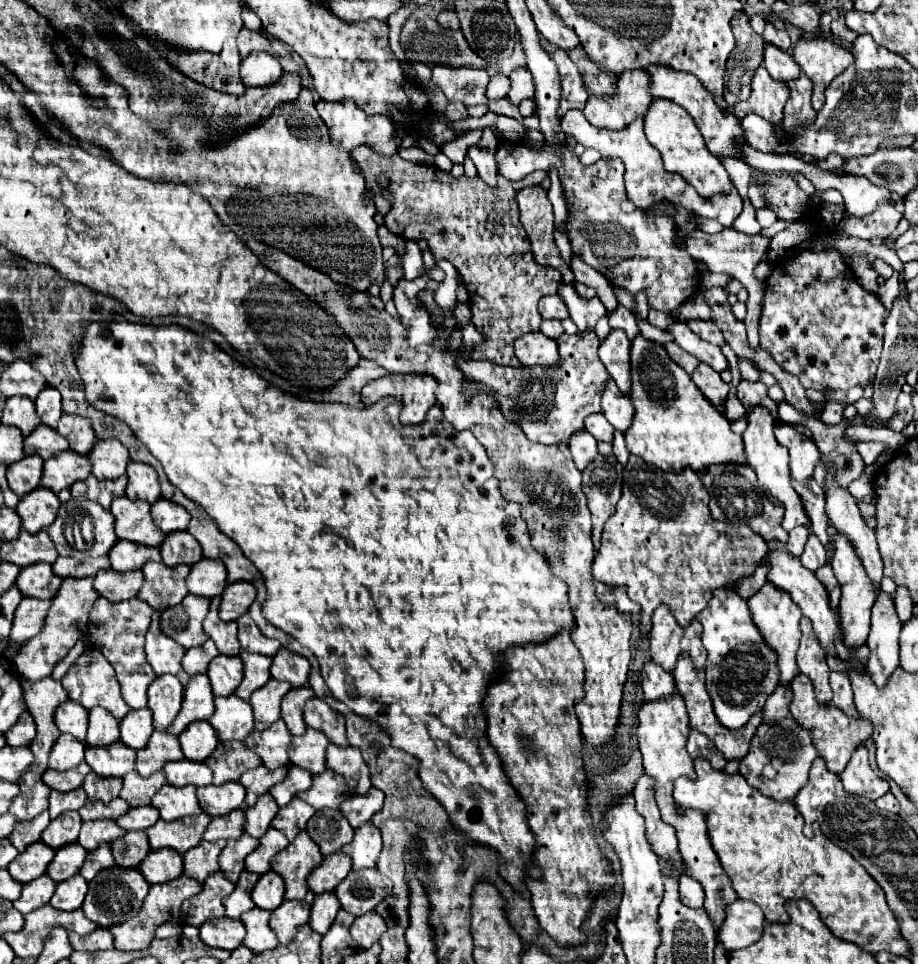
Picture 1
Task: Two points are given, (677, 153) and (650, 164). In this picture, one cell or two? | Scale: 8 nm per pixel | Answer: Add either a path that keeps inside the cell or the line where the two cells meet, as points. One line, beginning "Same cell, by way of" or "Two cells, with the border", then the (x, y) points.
Two cells, with the border (647, 136), (648, 143), (651, 143), (652, 147), (659, 150), (660, 159), (665, 170), (679, 174), (685, 180)

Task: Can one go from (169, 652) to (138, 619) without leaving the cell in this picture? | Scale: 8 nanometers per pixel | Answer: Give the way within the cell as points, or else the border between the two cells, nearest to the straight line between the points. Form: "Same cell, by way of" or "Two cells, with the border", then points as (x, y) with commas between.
Two cells, with the border (154, 611), (153, 615), (151, 616), (151, 623), (146, 635), (144, 651), (147, 657), (147, 662), (151, 665), (152, 671), (155, 671), (156, 676)

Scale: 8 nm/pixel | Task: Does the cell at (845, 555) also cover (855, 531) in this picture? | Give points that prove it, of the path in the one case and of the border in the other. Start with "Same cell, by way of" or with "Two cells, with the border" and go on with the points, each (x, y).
Two cells, with the border (835, 532), (841, 533), (849, 539), (878, 595)

